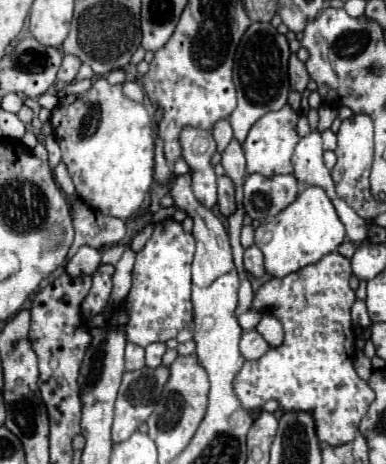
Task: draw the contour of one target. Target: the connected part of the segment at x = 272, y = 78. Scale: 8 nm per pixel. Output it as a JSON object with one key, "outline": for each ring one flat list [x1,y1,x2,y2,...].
{"outline":[[259,21,251,23,245,35,241,37,241,43,235,51,235,67,233,67,233,79,237,87,237,107,229,117,233,135,239,143,245,141,249,129,257,119,261,119,269,111,281,109,287,103,289,55,291,51,285,35,279,35,279,31,271,23,259,23]]}

